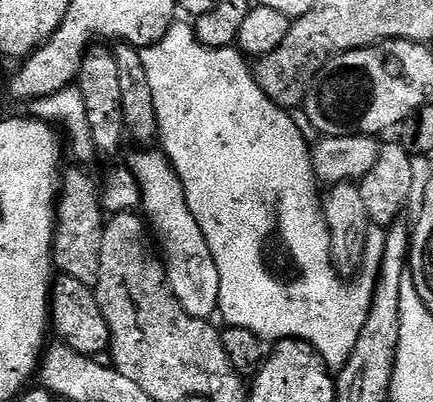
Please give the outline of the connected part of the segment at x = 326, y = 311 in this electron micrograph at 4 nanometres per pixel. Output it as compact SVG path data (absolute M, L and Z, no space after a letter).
M176 21L164 33L159 43L142 51L144 69L148 73L148 82L152 85L152 101L158 118L158 133L160 147L170 164L174 166L175 173L180 177L184 185L184 197L188 201L188 209L192 209L192 217L196 217L196 225L200 225L200 233L204 233L204 241L208 241L208 249L212 249L212 261L216 261L216 273L220 273L220 301L218 309L223 324L239 327L240 329L252 329L261 339L269 343L279 343L285 339L298 339L308 345L312 345L314 352L326 362L331 372L337 373L348 361L352 349L356 349L356 337L360 337L360 329L364 329L364 321L368 317L371 307L371 298L374 295L374 286L368 285L368 275L360 275L353 280L349 287L347 280L338 274L334 268L334 258L330 255L330 230L326 224L326 218L321 213L315 214L315 219L306 219L302 223L303 231L292 237L292 247L276 247L276 251L263 251L263 240L267 232L270 232L272 213L279 208L286 209L289 205L289 195L310 195L316 188L316 176L314 173L314 160L312 147L293 123L293 114L289 110L277 107L270 98L260 89L260 85L254 79L254 72L247 56L243 55L237 46L228 47L205 47L198 42L193 26L186 21Z

